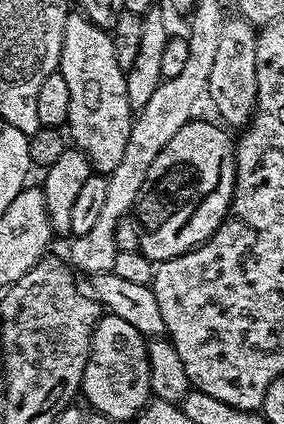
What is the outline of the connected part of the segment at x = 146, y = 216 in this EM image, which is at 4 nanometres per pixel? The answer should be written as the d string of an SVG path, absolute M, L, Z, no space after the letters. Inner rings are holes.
M192 118L184 126L180 126L180 130L176 130L172 142L168 142L168 146L164 146L164 150L156 158L156 162L152 162L152 170L148 170L142 195L138 197L136 219L142 226L140 251L151 262L182 256L209 240L214 231L221 226L226 211L230 209L230 199L234 197L234 183L238 169L235 137L233 135L230 137L231 133L213 119L212 121L198 119Z

